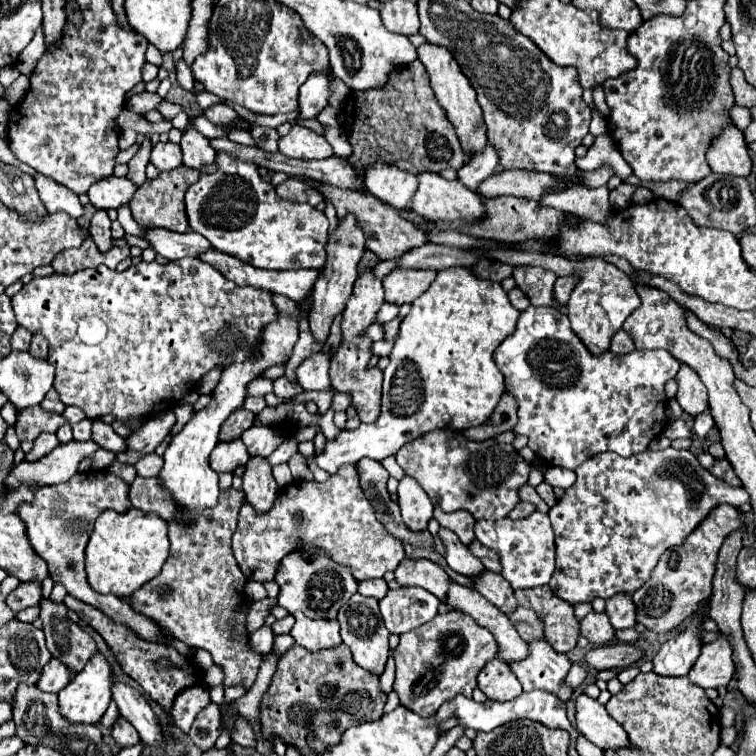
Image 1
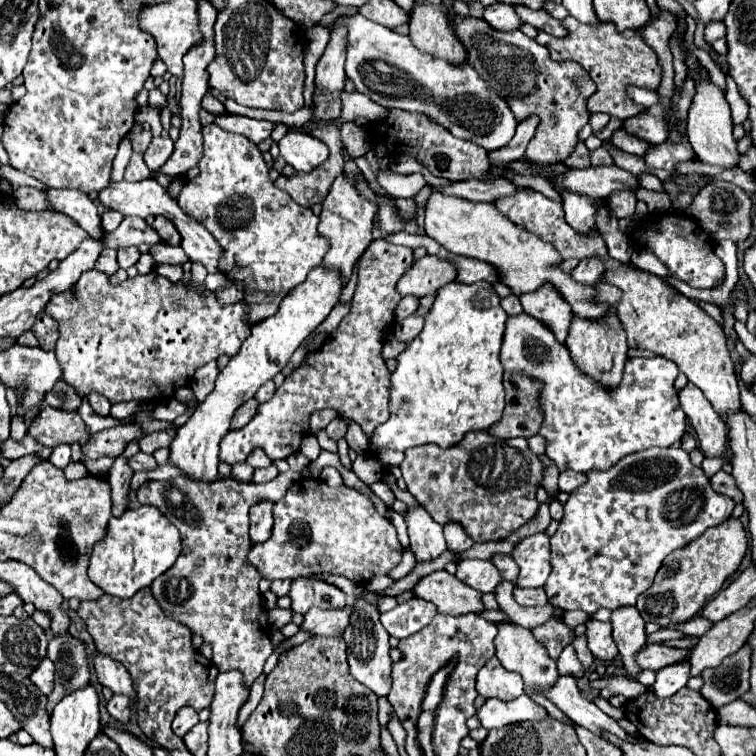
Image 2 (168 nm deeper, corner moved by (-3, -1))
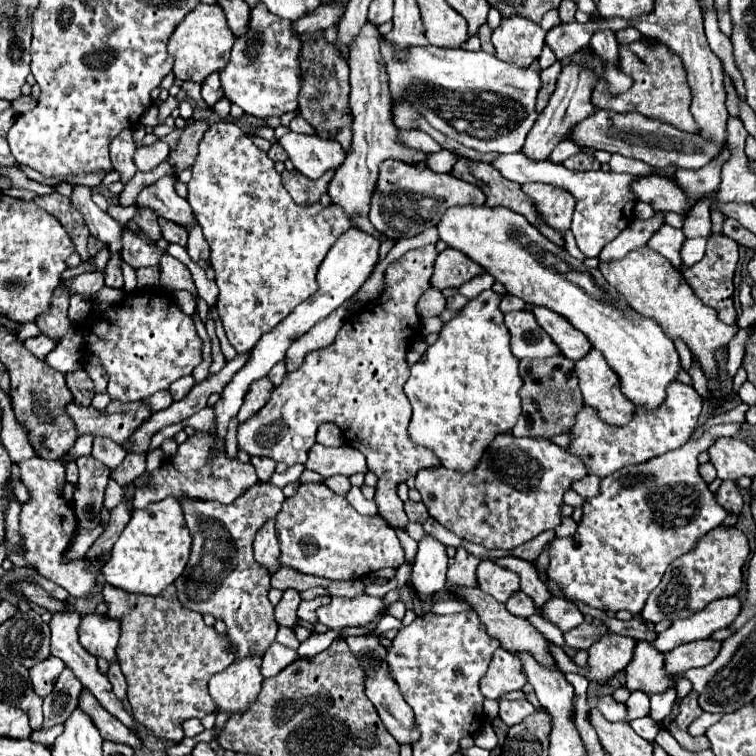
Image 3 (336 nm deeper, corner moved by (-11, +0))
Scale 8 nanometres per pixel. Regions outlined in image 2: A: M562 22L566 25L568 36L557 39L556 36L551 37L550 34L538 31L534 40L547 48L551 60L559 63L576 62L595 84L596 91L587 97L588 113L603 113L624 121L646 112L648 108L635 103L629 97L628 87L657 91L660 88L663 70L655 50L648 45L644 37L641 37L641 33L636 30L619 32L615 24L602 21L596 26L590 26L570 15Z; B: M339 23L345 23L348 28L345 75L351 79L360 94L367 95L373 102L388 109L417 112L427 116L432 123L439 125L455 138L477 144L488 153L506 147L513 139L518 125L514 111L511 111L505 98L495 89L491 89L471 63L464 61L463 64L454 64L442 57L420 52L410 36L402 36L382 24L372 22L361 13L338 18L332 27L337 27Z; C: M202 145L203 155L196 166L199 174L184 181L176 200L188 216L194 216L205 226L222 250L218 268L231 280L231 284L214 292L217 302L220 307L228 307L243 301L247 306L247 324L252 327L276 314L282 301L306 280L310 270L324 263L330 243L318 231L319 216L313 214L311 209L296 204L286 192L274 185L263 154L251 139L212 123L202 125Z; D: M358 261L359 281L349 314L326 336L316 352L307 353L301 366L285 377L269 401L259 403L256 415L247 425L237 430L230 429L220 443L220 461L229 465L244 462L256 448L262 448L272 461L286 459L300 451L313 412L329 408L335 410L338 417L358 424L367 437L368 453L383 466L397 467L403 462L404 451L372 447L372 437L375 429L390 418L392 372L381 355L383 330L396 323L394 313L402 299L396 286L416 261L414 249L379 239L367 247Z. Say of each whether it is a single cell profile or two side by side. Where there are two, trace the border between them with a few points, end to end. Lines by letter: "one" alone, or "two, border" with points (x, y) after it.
A: one
B: one
C: one
D: one

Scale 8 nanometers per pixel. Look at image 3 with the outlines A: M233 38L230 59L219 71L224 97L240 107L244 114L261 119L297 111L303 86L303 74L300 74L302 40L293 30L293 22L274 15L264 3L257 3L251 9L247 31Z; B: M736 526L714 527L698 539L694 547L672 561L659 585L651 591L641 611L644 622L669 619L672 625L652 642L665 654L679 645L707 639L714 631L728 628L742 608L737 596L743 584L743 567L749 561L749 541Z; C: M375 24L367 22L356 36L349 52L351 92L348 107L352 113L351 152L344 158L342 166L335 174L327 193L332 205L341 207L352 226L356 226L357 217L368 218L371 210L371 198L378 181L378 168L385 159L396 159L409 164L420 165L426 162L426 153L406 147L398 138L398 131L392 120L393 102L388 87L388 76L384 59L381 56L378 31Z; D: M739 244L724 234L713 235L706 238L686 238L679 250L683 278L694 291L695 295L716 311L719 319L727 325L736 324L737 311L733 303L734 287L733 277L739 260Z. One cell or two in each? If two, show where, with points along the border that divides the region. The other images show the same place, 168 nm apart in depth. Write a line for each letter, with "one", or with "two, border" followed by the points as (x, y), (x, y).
A: one
B: two, border (736, 594), (714, 598), (697, 612), (671, 621)
C: one
D: two, border (707, 239), (705, 241), (705, 252), (702, 257), (690, 266), (682, 267)

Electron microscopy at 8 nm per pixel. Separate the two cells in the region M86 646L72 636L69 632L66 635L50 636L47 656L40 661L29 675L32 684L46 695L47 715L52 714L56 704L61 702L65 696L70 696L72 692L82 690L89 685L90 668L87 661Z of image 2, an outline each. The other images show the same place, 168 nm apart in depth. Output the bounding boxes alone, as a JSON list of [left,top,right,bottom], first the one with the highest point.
[[46,636,90,715],[29,658,55,695]]

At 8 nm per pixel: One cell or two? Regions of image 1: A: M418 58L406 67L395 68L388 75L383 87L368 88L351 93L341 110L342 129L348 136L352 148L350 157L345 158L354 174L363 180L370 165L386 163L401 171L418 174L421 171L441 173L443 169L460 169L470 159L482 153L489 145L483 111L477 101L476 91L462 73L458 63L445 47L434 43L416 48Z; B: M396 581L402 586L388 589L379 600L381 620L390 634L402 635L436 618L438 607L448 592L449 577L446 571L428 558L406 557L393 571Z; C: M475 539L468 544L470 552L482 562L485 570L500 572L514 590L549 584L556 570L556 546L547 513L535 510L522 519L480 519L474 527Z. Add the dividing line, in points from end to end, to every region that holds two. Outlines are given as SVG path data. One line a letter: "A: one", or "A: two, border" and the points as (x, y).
A: two, border (419, 58), (429, 78), (429, 87), (437, 104), (451, 122), (461, 149), (470, 158)
B: two, border (402, 586), (421, 586), (435, 594), (441, 601)
C: two, border (475, 538), (497, 555), (500, 571)

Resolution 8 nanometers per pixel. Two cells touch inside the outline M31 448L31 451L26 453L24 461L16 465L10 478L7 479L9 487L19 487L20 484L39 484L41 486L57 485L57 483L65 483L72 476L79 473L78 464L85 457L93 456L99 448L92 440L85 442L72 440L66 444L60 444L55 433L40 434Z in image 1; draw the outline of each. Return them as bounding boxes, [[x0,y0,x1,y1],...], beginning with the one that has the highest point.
[[25,432,61,462],[7,440,99,487]]

